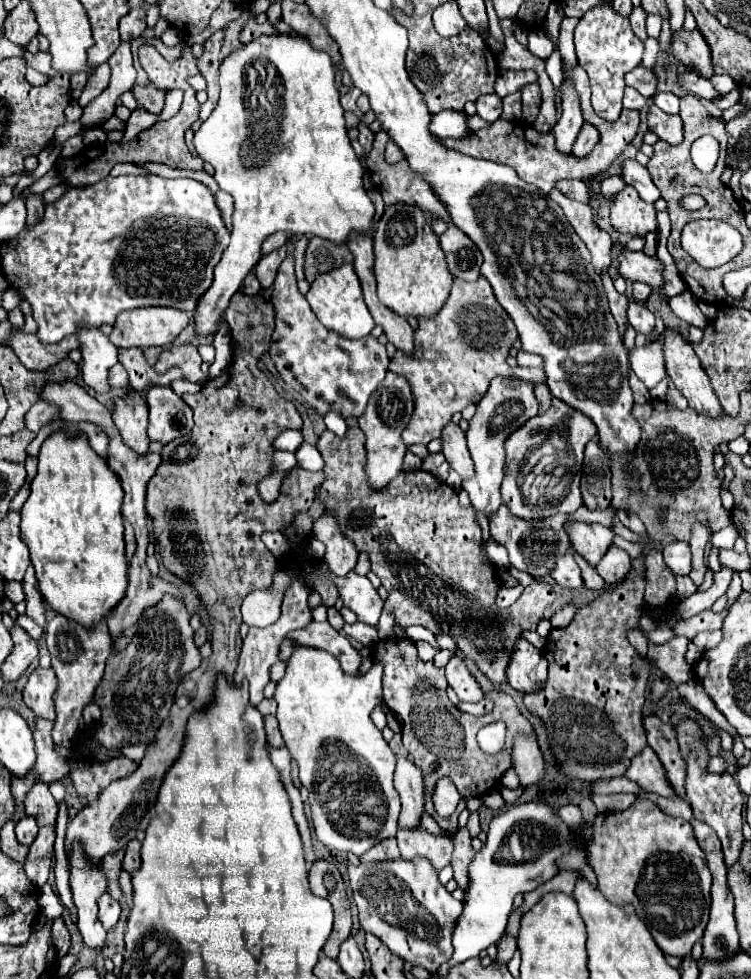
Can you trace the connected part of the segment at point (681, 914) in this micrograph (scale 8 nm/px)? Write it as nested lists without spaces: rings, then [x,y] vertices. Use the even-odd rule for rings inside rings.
[[[638,801],[620,813],[602,813],[596,817],[594,839],[590,841],[588,855],[590,867],[598,877],[598,889],[610,903],[634,905],[636,915],[644,921],[656,945],[666,955],[684,959],[692,953],[694,943],[704,935],[710,915],[710,871],[688,821],[668,817],[658,805],[648,801]]]

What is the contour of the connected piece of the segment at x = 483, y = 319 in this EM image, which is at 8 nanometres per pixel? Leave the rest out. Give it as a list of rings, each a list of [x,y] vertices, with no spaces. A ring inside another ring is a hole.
[[[454,277],[452,291],[446,299],[444,307],[434,317],[418,317],[418,329],[414,331],[414,353],[408,355],[408,353],[396,351],[396,355],[390,359],[390,365],[388,365],[390,371],[394,371],[396,375],[404,377],[410,383],[412,393],[414,393],[414,415],[402,433],[404,443],[406,445],[414,445],[414,443],[428,445],[432,439],[440,437],[442,429],[446,427],[446,423],[450,423],[452,415],[460,413],[470,403],[478,403],[482,399],[482,395],[486,393],[490,381],[498,375],[524,377],[524,379],[534,381],[534,383],[542,381],[544,379],[542,369],[512,369],[506,363],[508,349],[512,347],[512,343],[516,339],[518,339],[516,325],[512,323],[508,313],[496,301],[490,283],[484,277],[480,277],[474,283],[468,283],[468,281]]]

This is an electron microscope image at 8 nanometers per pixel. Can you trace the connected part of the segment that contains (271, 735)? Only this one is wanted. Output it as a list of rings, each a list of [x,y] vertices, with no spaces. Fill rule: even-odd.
[[[268,715],[266,717],[266,739],[272,747],[282,747],[284,741],[282,741],[282,735],[280,735],[280,729],[278,729],[278,721],[274,715]]]

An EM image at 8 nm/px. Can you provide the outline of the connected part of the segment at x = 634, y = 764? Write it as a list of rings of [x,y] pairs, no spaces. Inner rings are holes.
[[[644,747],[644,751],[640,751],[636,757],[632,757],[626,777],[636,781],[638,785],[642,785],[646,793],[674,797],[674,793],[670,793],[670,783],[666,781],[662,763],[658,761],[658,755],[652,751],[652,747]]]

